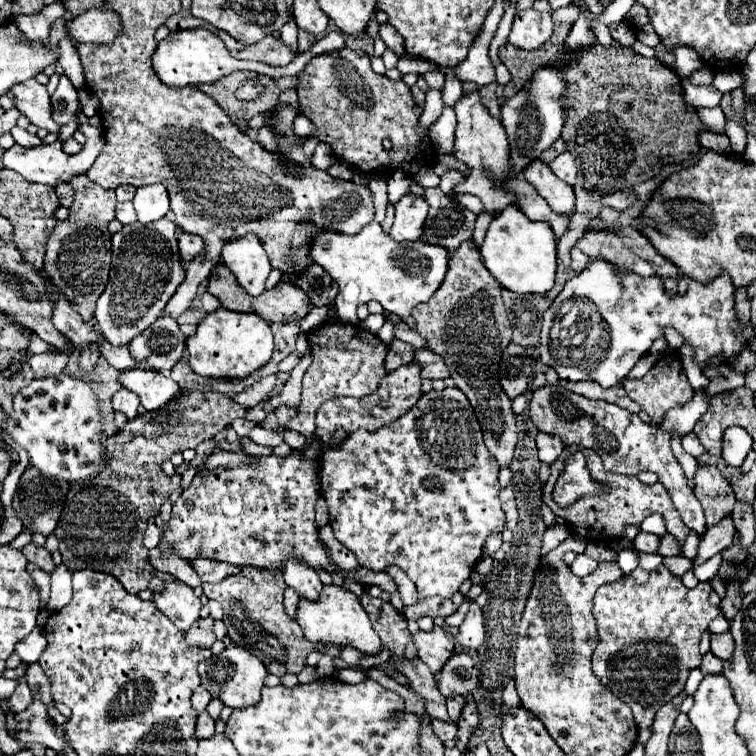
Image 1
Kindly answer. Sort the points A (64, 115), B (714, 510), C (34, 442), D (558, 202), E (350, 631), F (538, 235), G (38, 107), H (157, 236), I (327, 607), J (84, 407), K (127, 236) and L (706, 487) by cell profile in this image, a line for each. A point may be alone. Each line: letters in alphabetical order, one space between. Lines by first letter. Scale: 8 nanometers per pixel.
A
B L
C J
D
E I
F
G
H K

